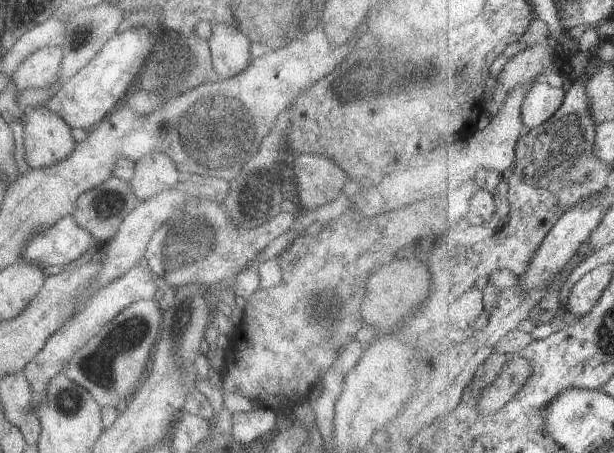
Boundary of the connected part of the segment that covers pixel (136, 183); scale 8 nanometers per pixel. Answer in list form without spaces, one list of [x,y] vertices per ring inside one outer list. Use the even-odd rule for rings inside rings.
[[[154,153],[134,163],[127,185],[139,203],[172,188],[179,181],[177,172],[178,169],[166,155]]]

